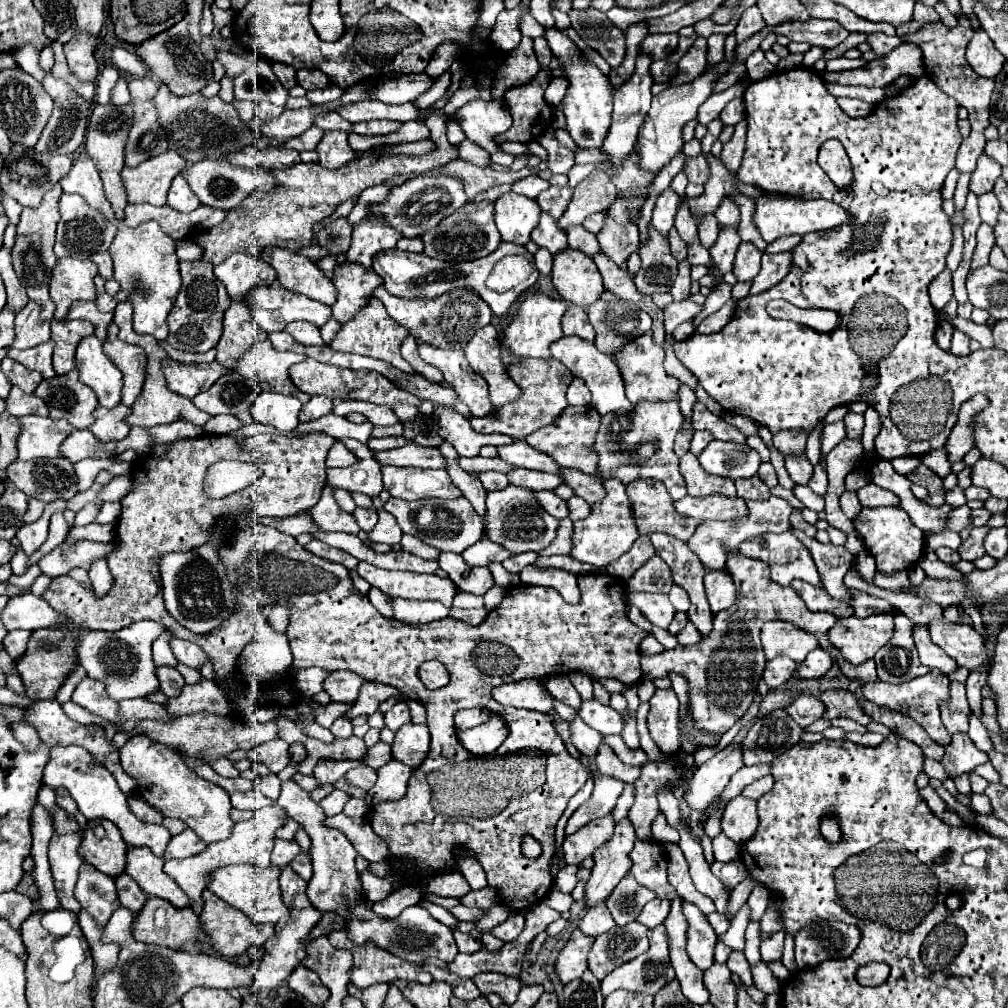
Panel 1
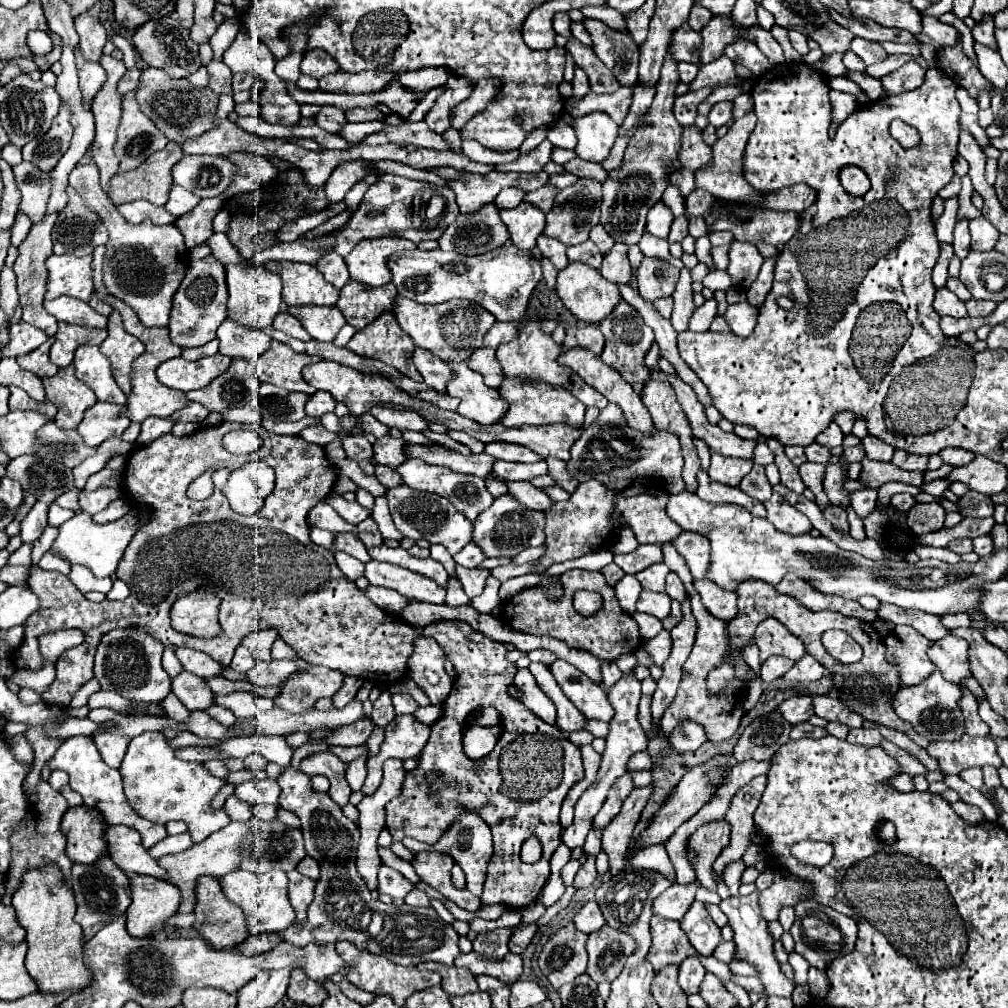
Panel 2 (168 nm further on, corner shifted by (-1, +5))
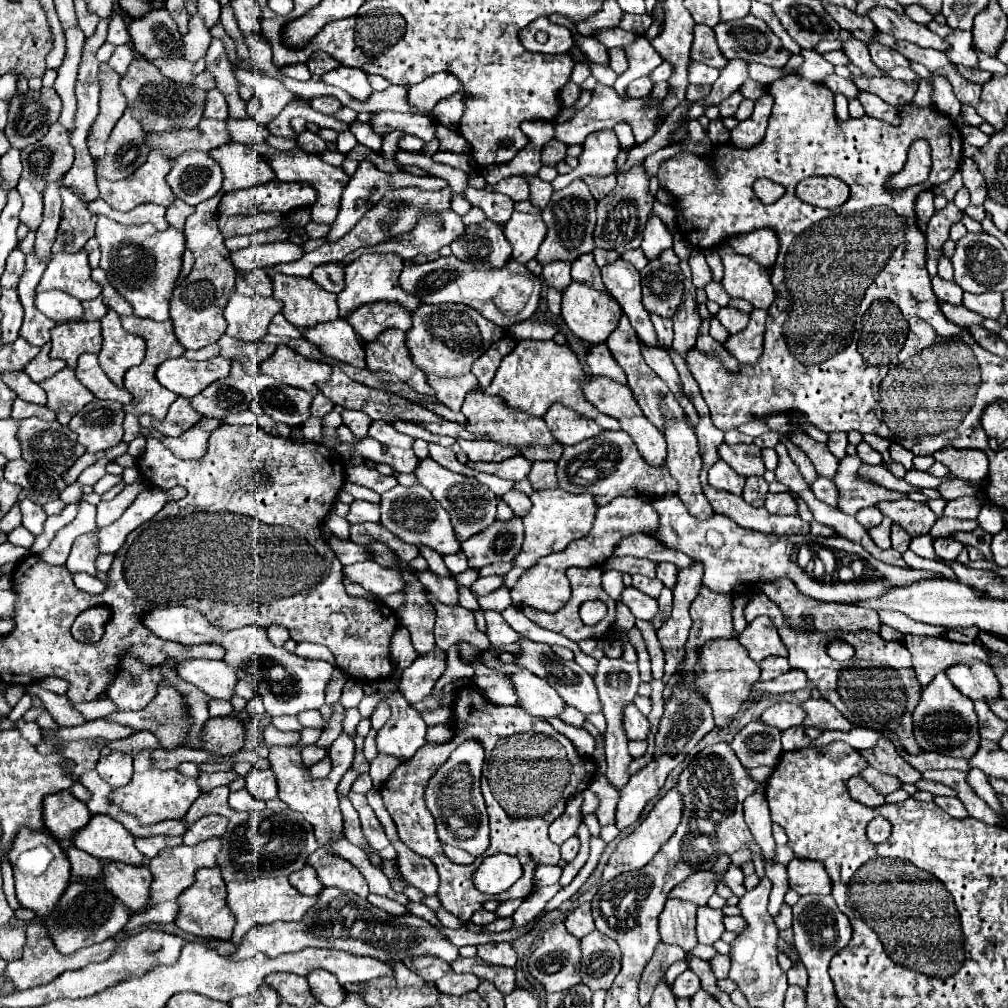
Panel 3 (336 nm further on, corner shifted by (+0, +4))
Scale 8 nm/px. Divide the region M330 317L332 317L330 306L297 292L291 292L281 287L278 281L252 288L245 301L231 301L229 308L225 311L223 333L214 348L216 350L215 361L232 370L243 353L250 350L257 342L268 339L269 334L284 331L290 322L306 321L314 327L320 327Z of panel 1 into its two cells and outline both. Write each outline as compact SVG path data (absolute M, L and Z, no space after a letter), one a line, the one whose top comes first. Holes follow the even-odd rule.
M278 281L270 285L258 286L249 291L248 297L244 301L250 305L251 315L253 320L259 324L259 327L265 331L266 334L273 334L274 332L284 331L287 324L294 321L306 321L320 327L332 317L330 306L309 299L309 297L291 292L287 288L281 287Z
M231 301L224 314L221 339L214 348L215 361L232 370L243 353L265 339L268 334L253 320L250 305L244 301Z

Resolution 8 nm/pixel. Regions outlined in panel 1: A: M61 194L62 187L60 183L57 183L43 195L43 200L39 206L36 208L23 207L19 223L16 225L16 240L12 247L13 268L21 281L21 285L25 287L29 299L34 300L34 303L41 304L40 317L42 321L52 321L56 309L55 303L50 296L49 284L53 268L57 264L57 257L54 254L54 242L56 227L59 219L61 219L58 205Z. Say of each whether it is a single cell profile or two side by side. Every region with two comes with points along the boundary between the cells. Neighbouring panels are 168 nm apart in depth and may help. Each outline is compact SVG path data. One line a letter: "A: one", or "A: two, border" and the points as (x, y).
A: one

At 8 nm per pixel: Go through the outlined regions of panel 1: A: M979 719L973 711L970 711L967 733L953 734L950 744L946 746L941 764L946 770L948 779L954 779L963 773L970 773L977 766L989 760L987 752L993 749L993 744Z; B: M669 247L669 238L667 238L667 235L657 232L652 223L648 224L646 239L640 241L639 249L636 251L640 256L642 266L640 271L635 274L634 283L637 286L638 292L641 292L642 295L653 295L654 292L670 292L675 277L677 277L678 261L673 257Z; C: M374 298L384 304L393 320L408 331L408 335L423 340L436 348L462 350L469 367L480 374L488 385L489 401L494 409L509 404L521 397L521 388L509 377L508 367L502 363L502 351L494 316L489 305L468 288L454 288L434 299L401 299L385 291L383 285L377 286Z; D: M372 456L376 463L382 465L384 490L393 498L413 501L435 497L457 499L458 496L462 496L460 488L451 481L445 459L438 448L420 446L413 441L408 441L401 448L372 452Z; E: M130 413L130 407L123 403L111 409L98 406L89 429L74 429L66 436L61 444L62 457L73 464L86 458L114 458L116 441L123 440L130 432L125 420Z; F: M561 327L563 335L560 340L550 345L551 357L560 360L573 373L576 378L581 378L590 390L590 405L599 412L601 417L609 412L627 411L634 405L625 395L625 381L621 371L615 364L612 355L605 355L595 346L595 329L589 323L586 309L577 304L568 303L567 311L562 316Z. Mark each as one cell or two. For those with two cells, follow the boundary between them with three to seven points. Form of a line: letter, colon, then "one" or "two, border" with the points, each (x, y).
A: two, border (967, 733), (971, 741), (986, 753)
B: one
C: two, border (492, 323), (489, 322), (480, 327), (462, 349)
D: two, border (382, 465), (440, 467), (445, 469)
E: two, border (87, 429), (100, 441), (115, 441)
F: two, border (564, 335), (576, 334), (593, 343)

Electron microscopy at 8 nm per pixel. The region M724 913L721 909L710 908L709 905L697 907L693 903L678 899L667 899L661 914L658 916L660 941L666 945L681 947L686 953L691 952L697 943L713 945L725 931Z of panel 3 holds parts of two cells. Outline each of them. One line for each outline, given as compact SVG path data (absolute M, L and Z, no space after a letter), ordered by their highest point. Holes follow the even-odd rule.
M667 899L658 916L660 941L666 945L681 947L686 953L697 946L696 913L698 907L693 903L678 899Z
M709 905L698 907L696 913L696 936L701 944L713 945L725 931L724 913L721 909L710 908Z

